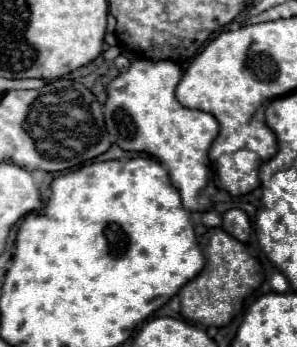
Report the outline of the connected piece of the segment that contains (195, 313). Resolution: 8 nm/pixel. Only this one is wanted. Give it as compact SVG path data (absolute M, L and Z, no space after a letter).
M211 228L199 244L205 252L207 266L197 278L193 278L181 288L181 316L193 324L221 328L227 326L233 320L233 316L243 308L245 296L249 296L261 286L263 270L261 264L247 252L245 244L235 240L221 228Z

